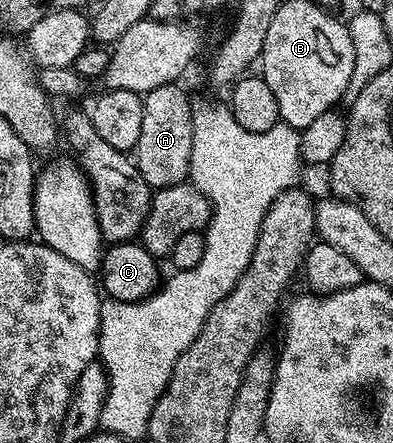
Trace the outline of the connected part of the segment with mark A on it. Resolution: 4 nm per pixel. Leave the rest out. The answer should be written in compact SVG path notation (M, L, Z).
M178 83L166 84L165 86L157 86L157 90L149 90L143 96L143 113L141 114L141 138L137 138L133 149L133 159L135 164L141 170L141 178L145 178L145 182L149 182L149 186L153 190L161 188L168 188L169 186L177 186L184 183L190 177L191 171L189 170L189 162L193 154L193 114L191 113L191 105L193 103L192 97L187 97L187 92L183 88L179 88Z

